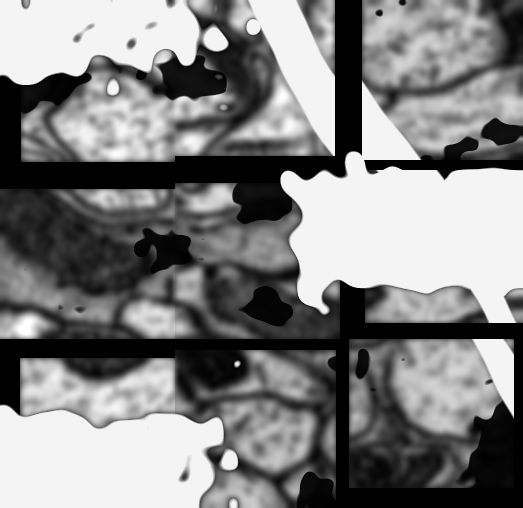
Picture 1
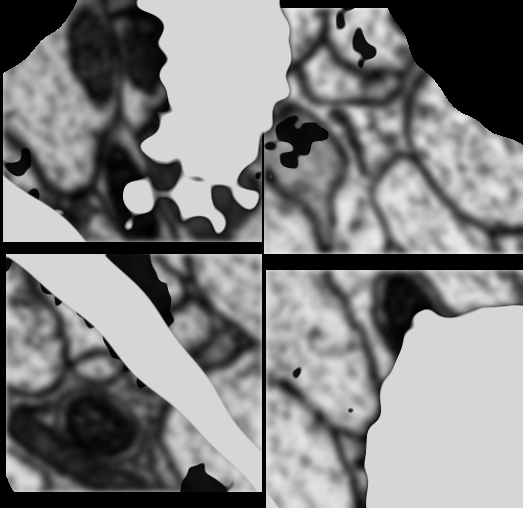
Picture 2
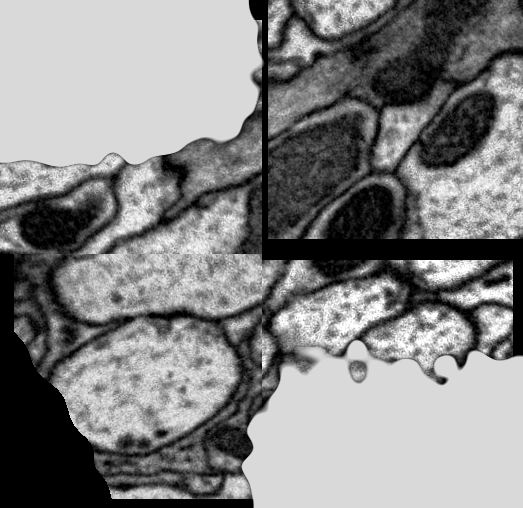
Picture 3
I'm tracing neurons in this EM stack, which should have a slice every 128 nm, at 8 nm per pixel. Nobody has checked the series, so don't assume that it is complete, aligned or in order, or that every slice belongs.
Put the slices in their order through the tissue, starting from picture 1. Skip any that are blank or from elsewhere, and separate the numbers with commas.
1, 3, 2

